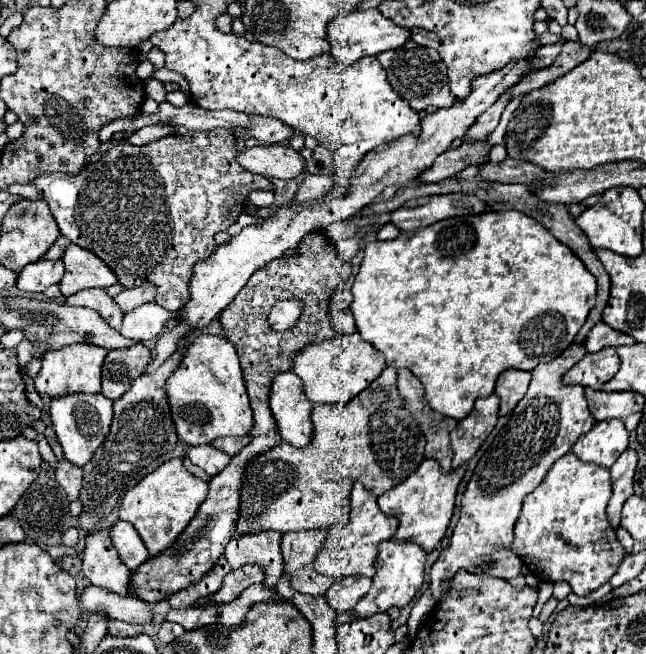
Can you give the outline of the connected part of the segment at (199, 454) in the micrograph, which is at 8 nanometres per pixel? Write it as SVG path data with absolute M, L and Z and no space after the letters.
M197 445L197 447L189 447L187 449L187 457L191 459L193 465L201 467L209 477L215 477L217 473L221 473L231 457L225 455L223 451L215 451L213 445Z

